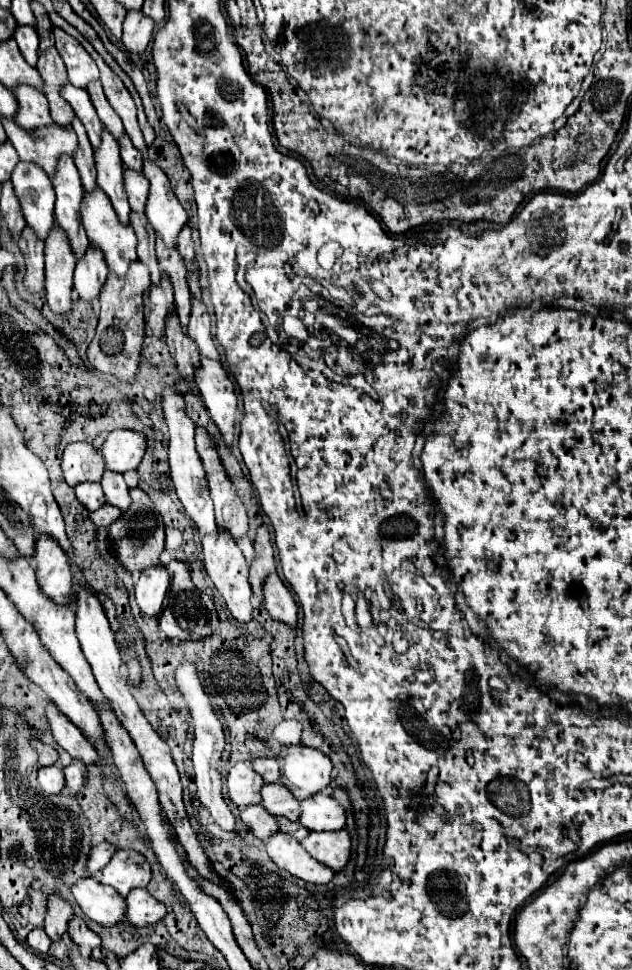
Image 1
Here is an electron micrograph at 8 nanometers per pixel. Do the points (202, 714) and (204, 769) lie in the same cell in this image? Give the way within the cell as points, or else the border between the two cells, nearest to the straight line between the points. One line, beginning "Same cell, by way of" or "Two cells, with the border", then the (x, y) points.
Same cell, by way of (206, 742)

